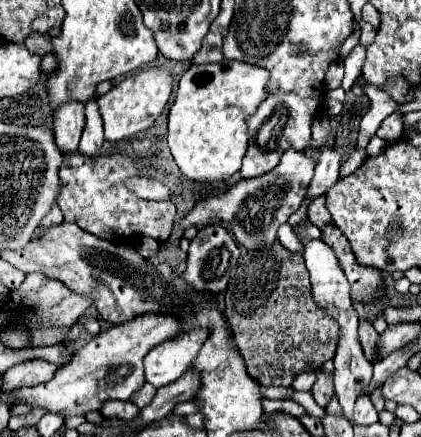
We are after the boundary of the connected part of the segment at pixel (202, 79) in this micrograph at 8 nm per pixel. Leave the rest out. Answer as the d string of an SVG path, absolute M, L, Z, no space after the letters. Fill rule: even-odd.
M228 59L184 71L168 113L168 147L184 179L216 185L240 169L248 147L246 117L264 101L266 81L266 69Z

